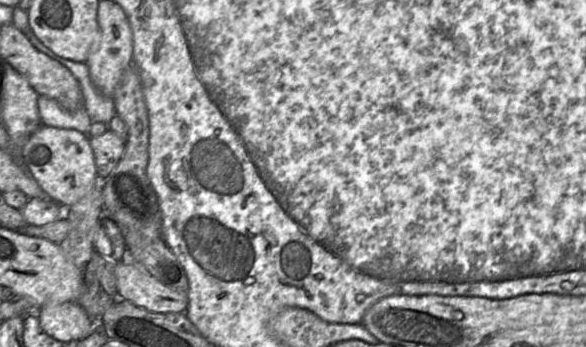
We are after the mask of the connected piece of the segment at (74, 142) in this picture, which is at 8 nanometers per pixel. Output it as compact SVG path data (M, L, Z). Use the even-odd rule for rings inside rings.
M41 126L25 144L23 157L39 186L63 207L71 207L82 199L98 177L89 136L74 129Z

